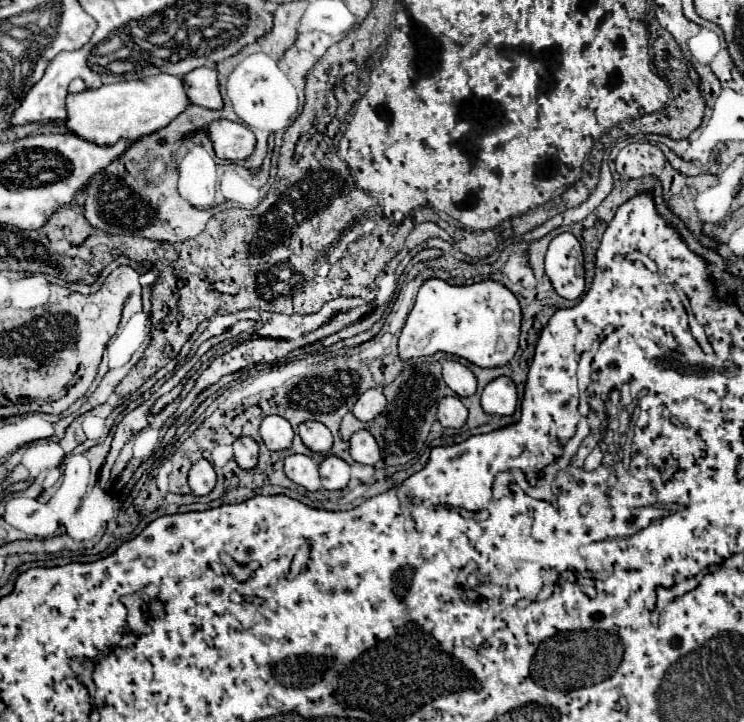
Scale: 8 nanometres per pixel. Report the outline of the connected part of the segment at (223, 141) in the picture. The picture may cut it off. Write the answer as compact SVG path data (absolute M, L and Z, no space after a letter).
M215 120L215 122L207 124L207 126L203 126L203 128L195 130L195 132L185 134L183 138L191 138L191 136L197 134L197 132L205 132L205 134L207 134L207 138L213 142L213 150L215 150L217 158L221 158L221 160L231 160L231 162L247 160L247 158L253 154L253 150L255 150L255 134L253 134L249 128L245 128L243 124L239 124L239 122Z

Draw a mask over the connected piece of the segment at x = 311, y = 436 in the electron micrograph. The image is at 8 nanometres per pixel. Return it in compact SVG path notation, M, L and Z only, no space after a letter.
M303 422L299 426L299 436L303 440L303 444L317 454L327 454L333 446L333 436L329 432L329 428L321 422Z

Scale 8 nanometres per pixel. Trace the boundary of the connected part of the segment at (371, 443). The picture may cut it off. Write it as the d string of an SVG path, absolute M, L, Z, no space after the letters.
M359 430L351 436L351 458L359 464L377 464L381 460L379 446L375 444L375 438L367 430Z

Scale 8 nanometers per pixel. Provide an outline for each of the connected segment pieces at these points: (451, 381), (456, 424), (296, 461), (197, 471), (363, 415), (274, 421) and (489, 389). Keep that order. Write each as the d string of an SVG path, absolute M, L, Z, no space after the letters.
M447 360L443 364L443 380L459 398L473 396L477 390L477 380L473 372L455 360Z
M447 396L439 402L437 418L445 428L461 428L467 420L467 408L457 396Z
M301 454L287 456L285 458L285 476L309 492L317 492L323 488L321 480L319 480L317 464L309 456L301 456Z
M199 460L193 464L193 468L189 470L189 486L193 490L195 496L205 496L215 488L217 476L213 466L207 460Z
M371 388L367 390L355 404L353 408L353 416L361 422L369 422L373 418L377 418L379 414L385 412L385 396L383 396L383 388Z
M267 416L261 422L261 438L263 438L265 446L273 452L287 450L293 440L291 424L281 416Z
M501 376L499 380L491 380L491 384L487 384L483 394L481 394L481 406L483 406L485 414L511 416L515 412L515 408L517 408L517 388L515 388L513 380L507 378L507 376Z

